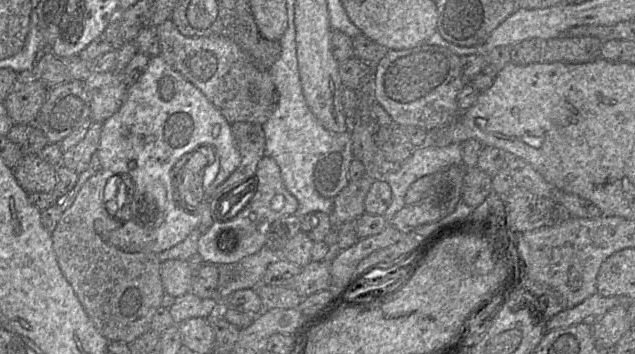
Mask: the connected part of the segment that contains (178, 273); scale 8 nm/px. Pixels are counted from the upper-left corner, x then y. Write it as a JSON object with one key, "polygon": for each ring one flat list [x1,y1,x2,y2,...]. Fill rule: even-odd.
{"polygon":[[172,259,162,262,160,275,165,293,174,298,191,291,193,273,188,261]]}

